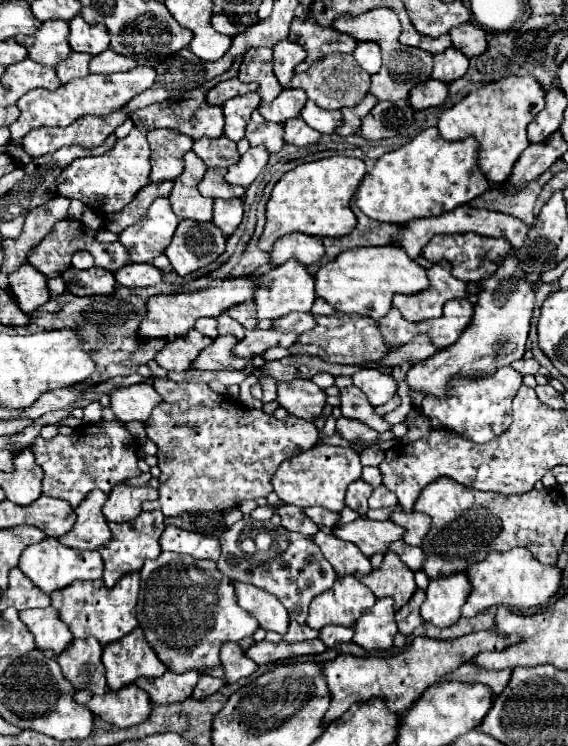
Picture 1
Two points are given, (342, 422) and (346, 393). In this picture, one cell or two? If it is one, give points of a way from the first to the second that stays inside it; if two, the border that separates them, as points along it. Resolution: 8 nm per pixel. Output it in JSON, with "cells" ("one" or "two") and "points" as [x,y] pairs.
{"cells":"two","points":[[342,415],[346,416],[347,418],[360,420],[361,422],[368,424],[373,430],[376,430],[380,434]]}

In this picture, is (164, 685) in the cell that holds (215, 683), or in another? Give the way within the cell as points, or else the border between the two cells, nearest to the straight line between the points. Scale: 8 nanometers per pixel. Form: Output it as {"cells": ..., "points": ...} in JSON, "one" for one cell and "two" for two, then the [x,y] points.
{"cells":"two","points":[[192,697],[193,690],[195,689],[197,682],[199,681],[201,673]]}

